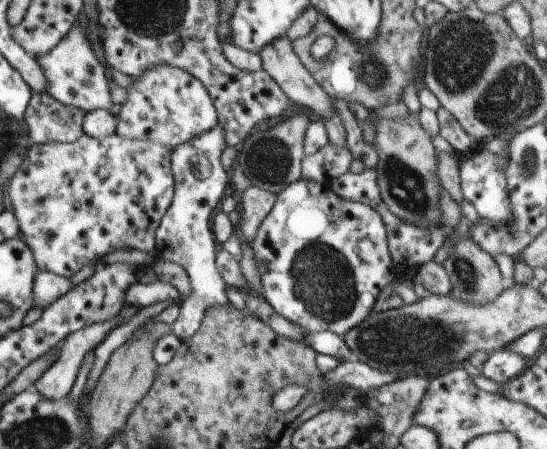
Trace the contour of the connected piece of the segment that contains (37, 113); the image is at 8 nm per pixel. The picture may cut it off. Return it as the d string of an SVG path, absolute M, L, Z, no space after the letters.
M33 93L24 118L34 143L71 143L84 134L84 115L81 108L65 105L51 94Z

